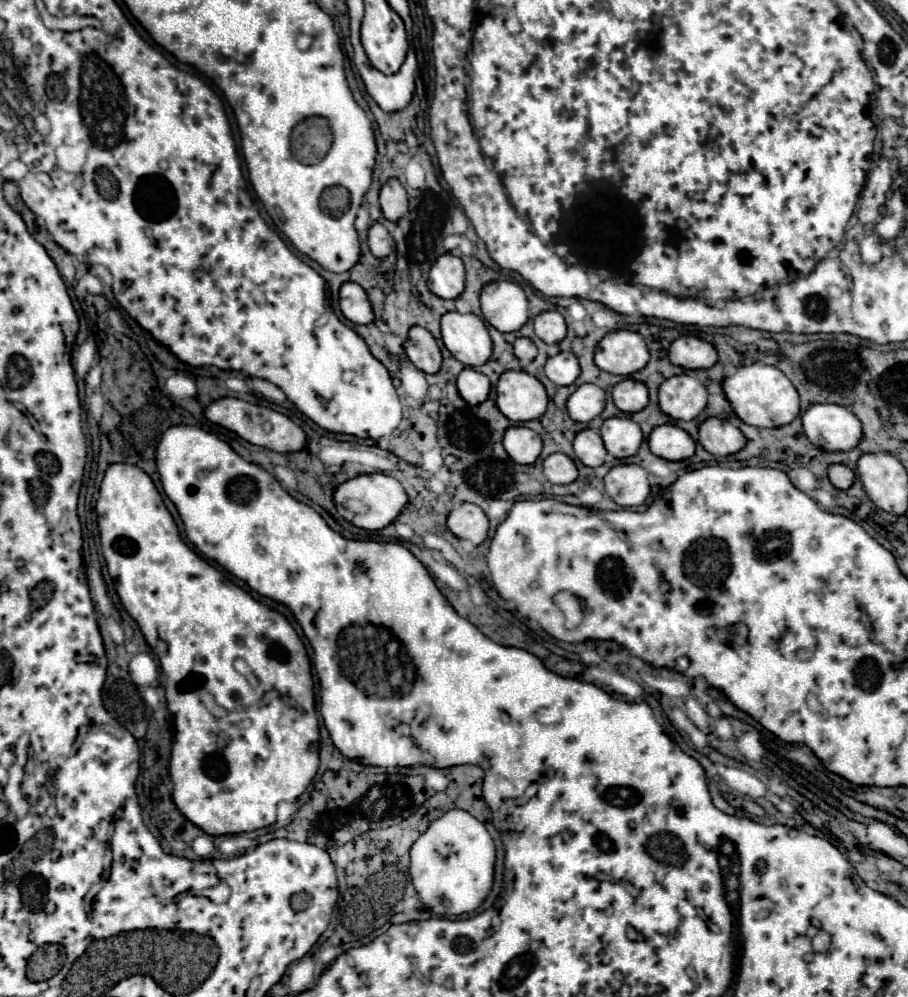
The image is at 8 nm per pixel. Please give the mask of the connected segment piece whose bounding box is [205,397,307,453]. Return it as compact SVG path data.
M223 397L223 399L217 399L209 405L209 409L205 411L205 417L233 433L237 433L241 439L253 443L253 445L259 445L259 447L267 447L271 451L277 451L277 453L291 453L291 451L301 451L307 447L307 435L305 431L295 425L287 415L283 413L277 413L269 407L259 407L259 405L253 405L253 403L247 403L247 401L241 401L241 399L233 399L233 397Z

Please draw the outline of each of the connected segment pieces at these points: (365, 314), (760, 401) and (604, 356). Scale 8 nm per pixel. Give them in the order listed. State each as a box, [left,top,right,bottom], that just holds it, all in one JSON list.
[[341,281,373,325],[723,363,799,427],[595,331,649,375]]

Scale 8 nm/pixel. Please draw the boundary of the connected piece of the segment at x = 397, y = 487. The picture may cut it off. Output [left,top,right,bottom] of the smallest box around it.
[335,473,409,531]

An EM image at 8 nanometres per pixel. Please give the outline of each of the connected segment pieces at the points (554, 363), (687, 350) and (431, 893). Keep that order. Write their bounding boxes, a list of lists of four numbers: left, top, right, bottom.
[[545,351,579,385],[669,337,717,369],[411,809,495,915]]

